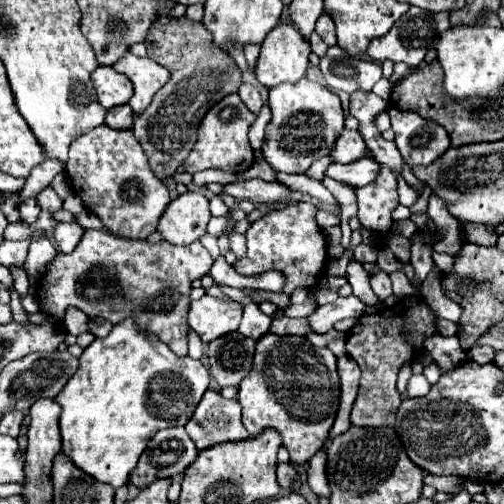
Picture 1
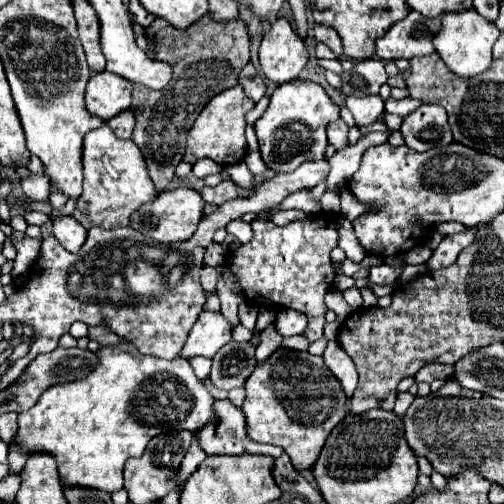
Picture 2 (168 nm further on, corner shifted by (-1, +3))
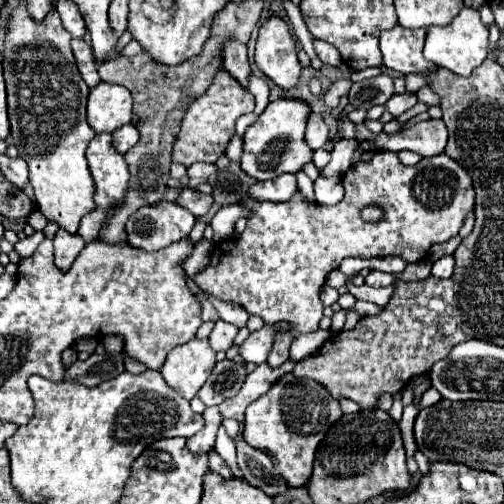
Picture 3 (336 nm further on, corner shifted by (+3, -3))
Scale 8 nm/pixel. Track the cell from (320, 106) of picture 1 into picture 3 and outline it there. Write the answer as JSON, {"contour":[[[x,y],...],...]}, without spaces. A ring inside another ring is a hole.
{"contour":[[[279,98],[275,102],[269,102],[265,112],[247,128],[243,136],[243,158],[241,158],[241,168],[253,176],[255,180],[273,180],[285,172],[299,172],[305,164],[313,162],[313,150],[305,142],[305,126],[311,114],[311,106],[301,100],[301,98]]]}

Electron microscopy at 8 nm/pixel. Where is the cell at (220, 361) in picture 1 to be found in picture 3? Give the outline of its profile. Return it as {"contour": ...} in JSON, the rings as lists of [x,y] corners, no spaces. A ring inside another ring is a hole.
{"contour":[[[225,358],[215,364],[211,376],[199,390],[199,398],[203,400],[205,406],[217,406],[223,400],[235,396],[241,390],[245,378],[247,378],[245,366],[241,362]]]}

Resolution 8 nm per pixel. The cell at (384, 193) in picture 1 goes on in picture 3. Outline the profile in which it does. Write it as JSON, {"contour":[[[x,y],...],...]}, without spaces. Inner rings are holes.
{"contour":[[[377,152],[369,162],[353,164],[345,176],[345,198],[337,206],[321,206],[321,204],[305,204],[303,196],[297,192],[287,202],[253,202],[249,198],[241,198],[239,202],[249,206],[253,214],[247,218],[247,228],[239,238],[223,240],[213,246],[209,266],[193,276],[199,288],[213,294],[219,300],[227,300],[243,306],[249,314],[261,316],[267,324],[289,320],[293,328],[281,336],[269,354],[269,364],[279,366],[289,358],[291,342],[301,334],[311,334],[319,330],[319,320],[323,318],[323,304],[319,300],[321,286],[325,284],[331,270],[339,266],[339,262],[347,256],[357,258],[381,258],[381,256],[401,256],[405,262],[419,262],[427,256],[429,248],[437,242],[445,242],[461,230],[469,212],[475,210],[475,190],[473,180],[459,162],[453,162],[445,152],[423,158],[415,166],[405,166],[399,162],[395,152]],[[365,204],[379,204],[385,210],[385,218],[377,224],[363,222],[359,212]]]}

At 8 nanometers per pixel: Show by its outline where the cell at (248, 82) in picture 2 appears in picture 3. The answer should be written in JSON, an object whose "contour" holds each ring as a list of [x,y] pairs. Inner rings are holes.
{"contour":[[[227,42],[225,44],[225,70],[243,86],[249,86],[251,66],[247,60],[247,46],[239,42]]]}

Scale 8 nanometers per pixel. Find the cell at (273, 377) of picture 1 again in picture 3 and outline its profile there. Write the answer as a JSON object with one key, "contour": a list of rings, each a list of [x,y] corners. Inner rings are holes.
{"contour":[[[289,372],[281,376],[261,398],[247,406],[243,438],[249,446],[267,452],[273,458],[275,470],[289,482],[289,486],[299,488],[309,482],[317,446],[341,414],[339,402],[329,394],[329,390],[325,390],[325,386],[307,378],[297,380],[297,376]]]}

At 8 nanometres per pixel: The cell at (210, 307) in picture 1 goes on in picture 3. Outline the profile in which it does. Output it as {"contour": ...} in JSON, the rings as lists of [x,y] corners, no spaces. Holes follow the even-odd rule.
{"contour":[[[193,338],[183,346],[169,352],[161,374],[169,386],[177,388],[187,400],[191,400],[209,378],[217,358],[209,346],[209,338]]]}

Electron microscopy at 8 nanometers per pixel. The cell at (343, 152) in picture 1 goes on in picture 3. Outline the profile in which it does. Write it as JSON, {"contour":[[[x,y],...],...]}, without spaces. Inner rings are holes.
{"contour":[[[311,114],[311,116],[309,116],[305,140],[307,140],[307,144],[309,144],[313,150],[323,148],[323,146],[327,144],[327,140],[329,140],[329,128],[327,128],[327,124],[323,122],[321,114]]]}

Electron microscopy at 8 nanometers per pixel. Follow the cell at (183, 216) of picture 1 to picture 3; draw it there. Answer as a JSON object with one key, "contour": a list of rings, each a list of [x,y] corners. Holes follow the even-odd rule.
{"contour":[[[157,202],[137,210],[125,224],[129,244],[147,252],[161,250],[189,236],[195,216],[177,202]]]}

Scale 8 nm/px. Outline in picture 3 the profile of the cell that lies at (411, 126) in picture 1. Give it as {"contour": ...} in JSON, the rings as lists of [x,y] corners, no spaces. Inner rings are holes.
{"contour":[[[429,118],[425,122],[417,122],[411,128],[399,134],[381,134],[379,148],[381,150],[413,150],[419,156],[435,156],[445,150],[447,130],[441,120]]]}

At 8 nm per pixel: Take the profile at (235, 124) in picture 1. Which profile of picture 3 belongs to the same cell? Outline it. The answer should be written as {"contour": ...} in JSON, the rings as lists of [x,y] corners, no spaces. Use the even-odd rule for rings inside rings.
{"contour":[[[225,70],[217,72],[209,90],[189,106],[189,112],[183,118],[181,132],[173,146],[173,160],[187,168],[195,162],[215,164],[217,158],[225,154],[229,140],[235,136],[235,120],[243,114],[253,112],[253,108],[255,108],[253,94],[243,90],[239,82],[231,78]]]}

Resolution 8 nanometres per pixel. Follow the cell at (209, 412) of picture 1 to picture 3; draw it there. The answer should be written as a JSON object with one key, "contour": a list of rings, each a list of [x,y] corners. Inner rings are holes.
{"contour":[[[213,448],[213,450],[209,450],[209,470],[213,470],[213,472],[221,474],[223,478],[233,478],[231,468],[225,464],[225,460],[217,454],[217,450],[215,450],[215,448]]]}

